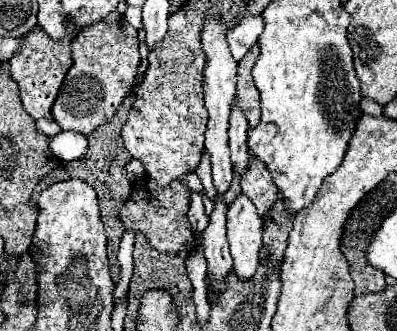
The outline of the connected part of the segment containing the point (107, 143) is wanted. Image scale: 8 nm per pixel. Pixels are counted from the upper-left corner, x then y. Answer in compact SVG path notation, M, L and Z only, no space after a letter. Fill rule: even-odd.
M131 92L125 102L119 106L119 110L115 112L115 116L99 126L99 130L93 130L87 140L89 140L89 150L81 160L75 162L61 162L61 166L67 166L65 170L69 170L69 176L73 178L81 178L85 182L89 182L89 186L93 186L93 190L99 196L99 206L101 206L101 216L105 216L105 232L107 232L107 242L109 242L109 258L115 260L117 258L117 250L119 250L119 242L123 236L123 222L119 222L119 208L123 206L125 198L131 196L131 184L125 172L125 164L131 160L131 154L125 150L123 146L123 138L121 138L121 128L123 122L127 120L127 114L131 110L131 102L135 100L135 94ZM79 170L79 172L77 172Z

